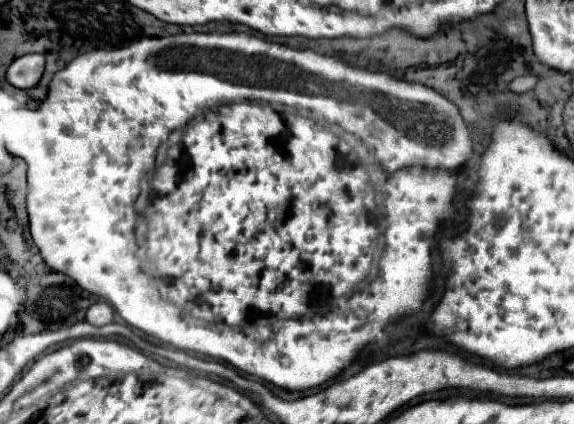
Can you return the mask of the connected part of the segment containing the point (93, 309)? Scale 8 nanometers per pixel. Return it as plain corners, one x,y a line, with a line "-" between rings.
97,301
93,303
89,309
87,309
87,321
101,327
101,325
107,325
113,321
113,309
109,303
105,301

